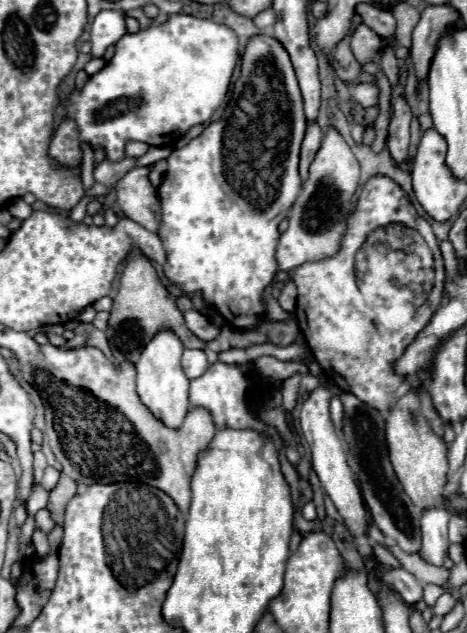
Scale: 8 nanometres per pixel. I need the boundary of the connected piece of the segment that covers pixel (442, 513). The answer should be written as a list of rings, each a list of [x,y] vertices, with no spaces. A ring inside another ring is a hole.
[[[430,507],[422,511],[422,551],[424,561],[432,565],[444,563],[444,553],[450,545],[448,541],[448,521],[450,513],[444,507]]]

